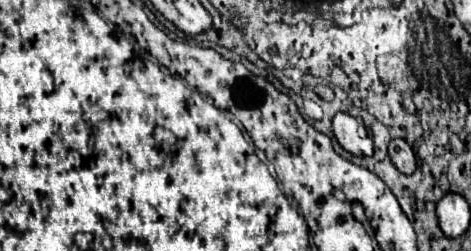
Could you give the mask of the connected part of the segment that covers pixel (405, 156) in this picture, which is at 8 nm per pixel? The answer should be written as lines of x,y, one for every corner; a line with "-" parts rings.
395,138
389,144
389,156
391,162
395,164
395,168
403,174
413,174
417,168
417,160
413,154
413,148
403,140
403,138

